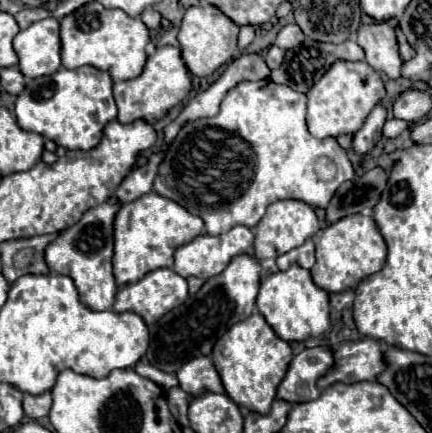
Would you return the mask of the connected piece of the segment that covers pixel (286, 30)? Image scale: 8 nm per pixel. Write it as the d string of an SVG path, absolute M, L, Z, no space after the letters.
M287 24L287 26L283 26L283 28L281 28L281 32L277 34L277 40L275 40L275 44L277 44L279 48L285 48L285 50L289 50L289 48L295 48L295 46L299 46L303 40L305 40L305 34L303 34L303 30L301 30L297 24Z

